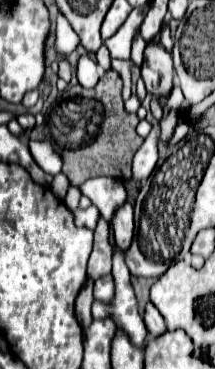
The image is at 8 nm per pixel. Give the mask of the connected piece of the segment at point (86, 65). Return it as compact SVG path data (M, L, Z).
M80 55L78 57L78 65L76 65L76 77L78 77L78 83L82 87L94 87L100 79L100 73L98 73L98 63L92 55Z

